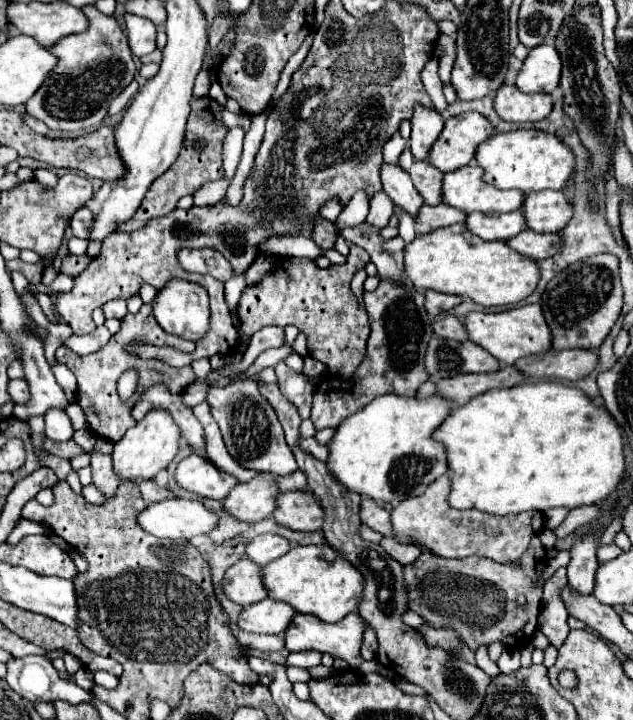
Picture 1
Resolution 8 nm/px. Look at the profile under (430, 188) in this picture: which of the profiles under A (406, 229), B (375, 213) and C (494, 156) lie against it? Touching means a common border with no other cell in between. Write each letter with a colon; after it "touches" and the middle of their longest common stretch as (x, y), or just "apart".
A: apart
B: apart
C: apart

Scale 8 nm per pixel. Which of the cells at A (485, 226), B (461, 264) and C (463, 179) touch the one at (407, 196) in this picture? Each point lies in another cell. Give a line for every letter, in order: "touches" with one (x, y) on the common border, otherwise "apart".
A: apart
B: apart
C: apart

